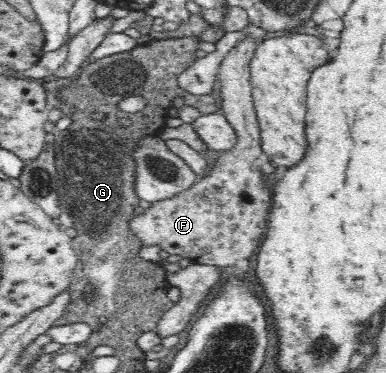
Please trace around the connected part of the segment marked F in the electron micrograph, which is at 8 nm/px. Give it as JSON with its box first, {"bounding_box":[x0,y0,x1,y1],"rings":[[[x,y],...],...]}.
{"bounding_box":[127,36,272,266],"rings":[[[252,36],[243,38],[231,48],[225,56],[219,68],[218,79],[221,82],[221,96],[223,108],[221,114],[229,121],[235,131],[235,146],[229,151],[221,152],[215,160],[212,168],[207,168],[205,177],[200,177],[189,189],[165,198],[157,200],[145,208],[142,213],[129,218],[127,229],[141,242],[141,246],[157,246],[169,254],[177,254],[181,258],[188,258],[199,265],[233,266],[237,260],[245,260],[253,254],[253,250],[259,246],[261,236],[267,229],[267,216],[272,204],[272,193],[269,192],[265,182],[266,176],[254,165],[255,160],[264,156],[260,139],[260,126],[256,118],[250,86],[250,63],[253,59],[258,44]]]}

